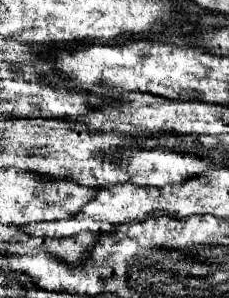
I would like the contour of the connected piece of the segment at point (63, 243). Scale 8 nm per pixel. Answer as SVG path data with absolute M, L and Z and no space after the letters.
M82 231L74 237L66 237L66 239L44 239L40 245L40 251L50 253L50 257L58 257L64 263L70 263L70 267L74 267L74 263L82 261L82 255L86 255L86 251L90 251L90 247L94 245L94 239L98 239L100 231Z

